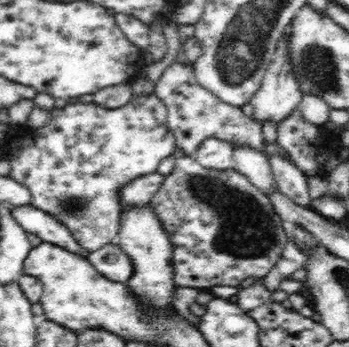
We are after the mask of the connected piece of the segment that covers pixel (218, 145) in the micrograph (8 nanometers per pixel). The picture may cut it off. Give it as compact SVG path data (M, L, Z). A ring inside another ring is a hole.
M205 138L197 150L193 152L195 160L208 169L213 170L236 170L233 159L233 147L224 140L218 138Z

